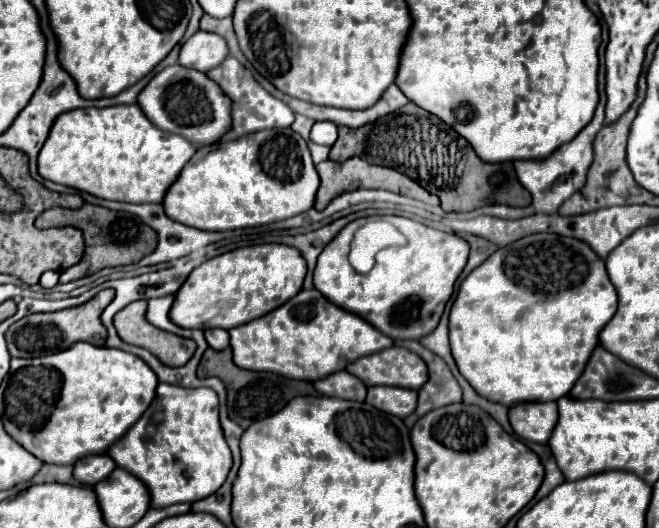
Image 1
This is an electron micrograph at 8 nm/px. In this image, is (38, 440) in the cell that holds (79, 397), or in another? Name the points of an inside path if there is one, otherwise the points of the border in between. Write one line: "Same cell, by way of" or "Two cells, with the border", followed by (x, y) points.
Same cell, by way of (60, 416)

